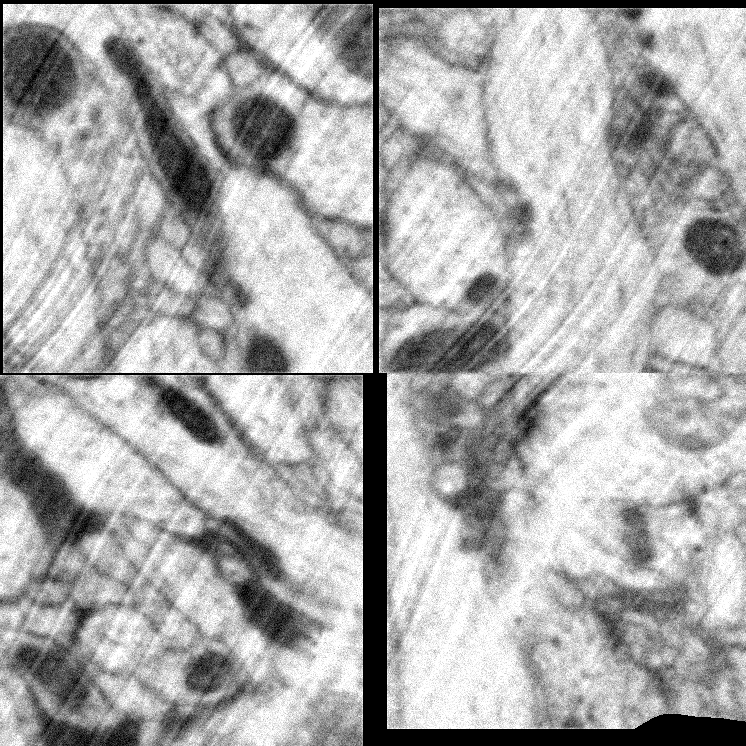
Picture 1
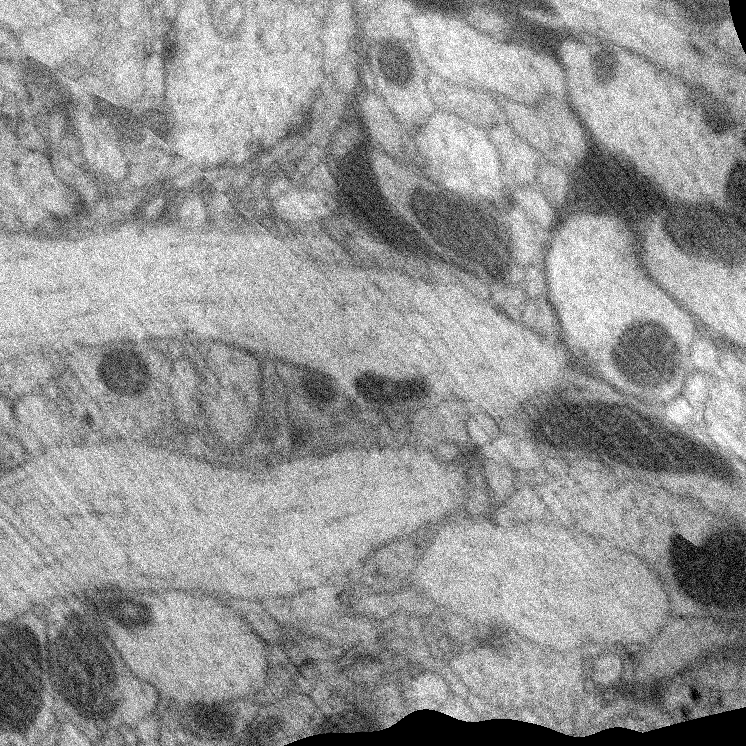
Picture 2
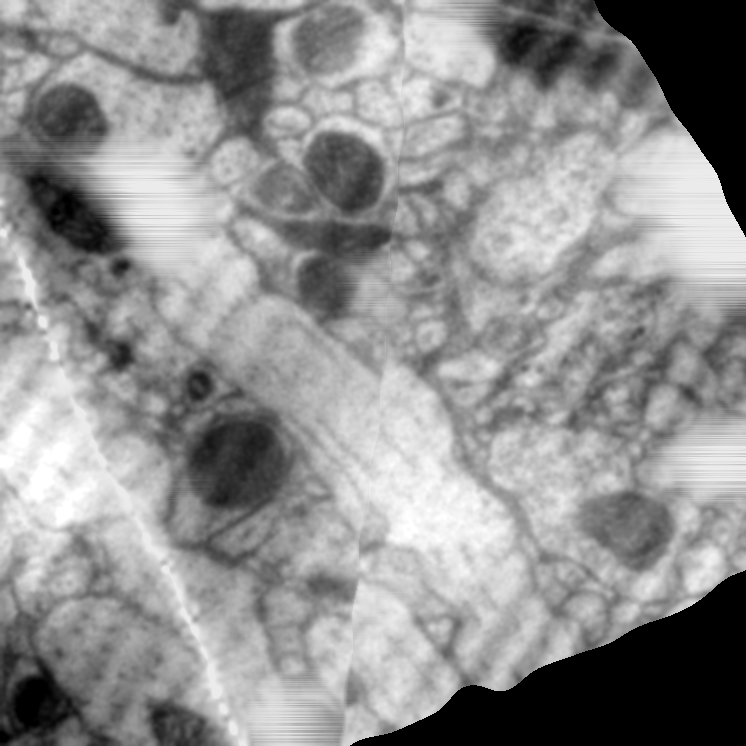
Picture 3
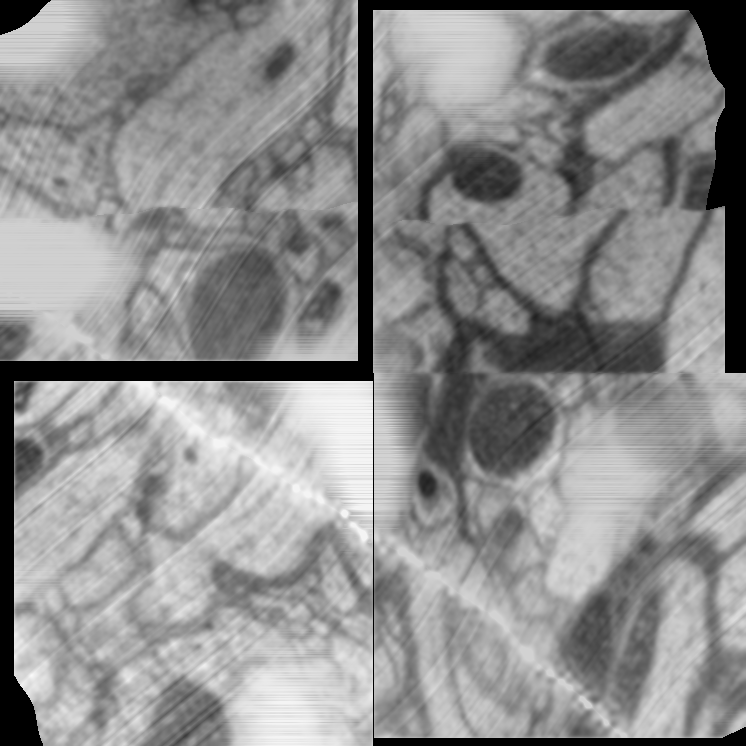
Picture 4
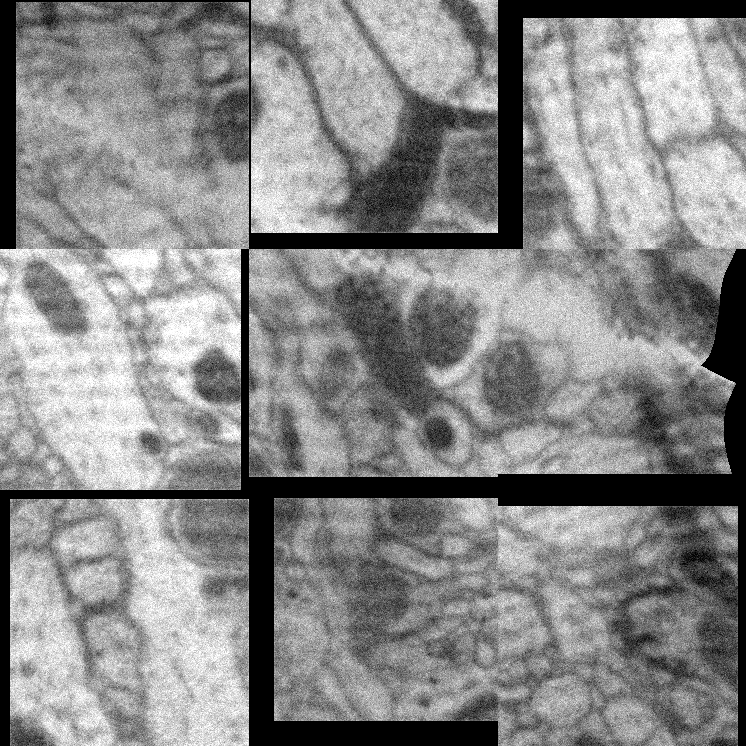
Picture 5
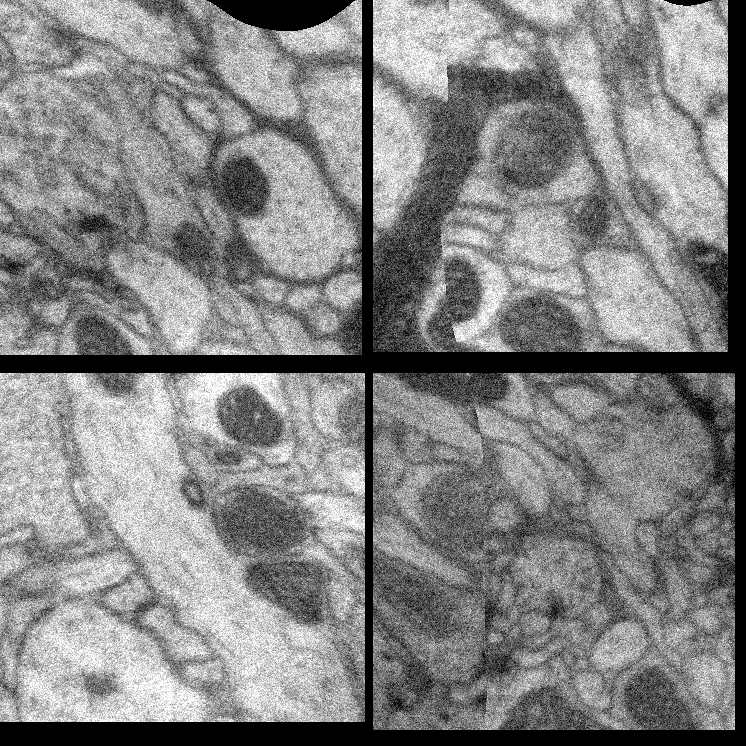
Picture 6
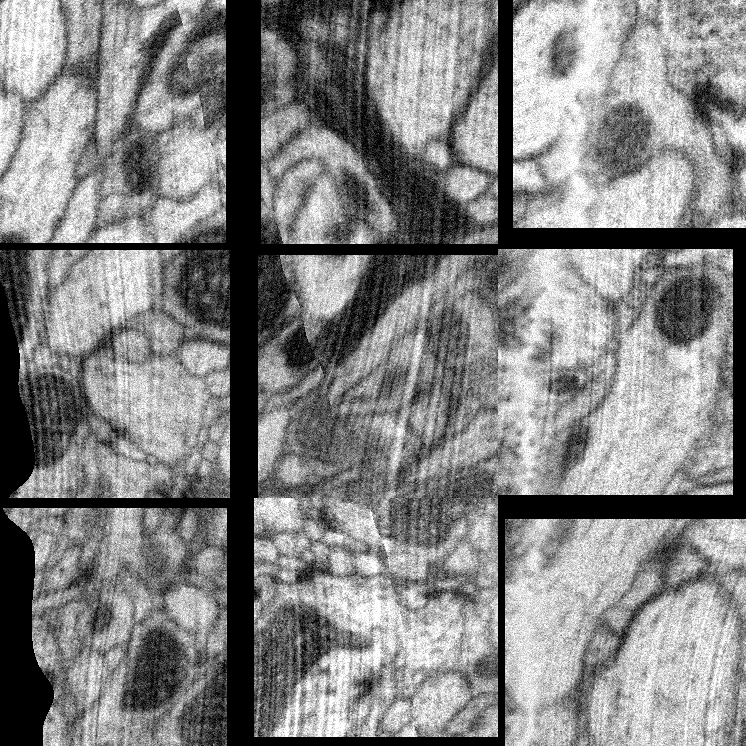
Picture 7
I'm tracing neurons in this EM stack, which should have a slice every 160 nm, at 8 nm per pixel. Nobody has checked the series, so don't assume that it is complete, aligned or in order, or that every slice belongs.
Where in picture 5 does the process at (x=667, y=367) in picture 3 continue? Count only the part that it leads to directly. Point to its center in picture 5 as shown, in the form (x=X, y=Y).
(x=633, y=722)

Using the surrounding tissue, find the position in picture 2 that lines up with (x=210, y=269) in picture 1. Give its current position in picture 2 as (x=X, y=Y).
(x=540, y=439)

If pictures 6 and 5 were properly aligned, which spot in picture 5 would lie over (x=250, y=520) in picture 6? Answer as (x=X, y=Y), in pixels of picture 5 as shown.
(x=225, y=508)

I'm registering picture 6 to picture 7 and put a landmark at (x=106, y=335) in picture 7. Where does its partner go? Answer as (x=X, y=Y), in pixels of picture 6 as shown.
(x=675, y=389)

